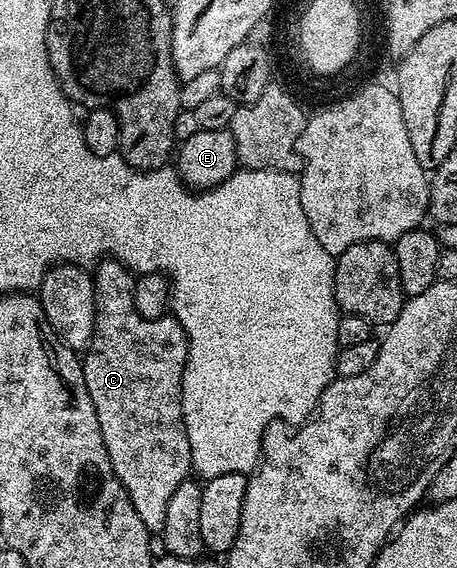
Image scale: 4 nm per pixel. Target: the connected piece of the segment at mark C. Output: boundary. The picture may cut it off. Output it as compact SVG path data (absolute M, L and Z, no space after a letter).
M105 260L96 270L92 275L96 298L94 334L83 354L87 392L91 392L91 404L95 404L95 412L99 416L99 432L103 432L103 444L107 448L107 456L111 456L115 476L119 476L131 504L135 504L139 520L143 520L149 531L159 532L163 528L163 520L167 520L171 495L179 484L187 481L193 470L191 444L187 440L181 407L181 385L189 341L176 318L144 318L133 309L135 278L124 262Z

